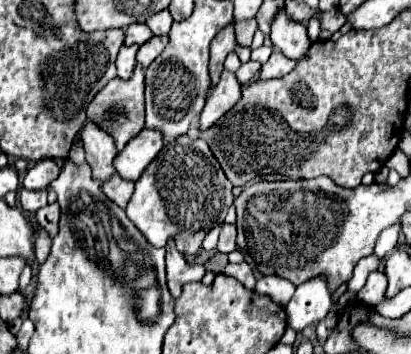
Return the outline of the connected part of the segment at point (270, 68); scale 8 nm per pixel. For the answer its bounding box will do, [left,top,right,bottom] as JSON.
[261,50,297,80]

